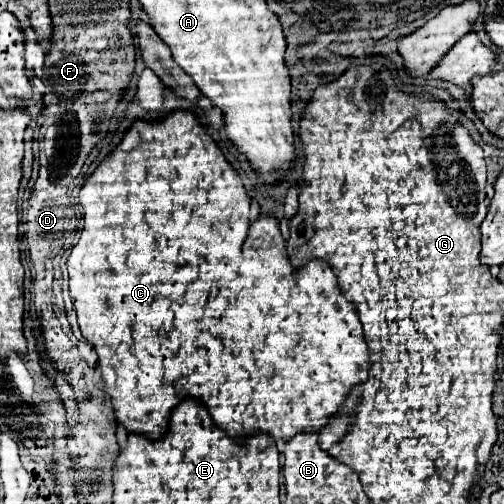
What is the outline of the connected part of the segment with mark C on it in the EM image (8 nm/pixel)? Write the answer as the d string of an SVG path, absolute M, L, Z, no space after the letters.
M175 110L155 122L137 118L131 124L131 128L123 134L123 140L117 144L117 148L105 156L105 160L95 168L95 172L81 186L79 202L85 208L83 214L85 226L67 262L69 290L75 304L79 328L83 336L97 350L101 376L105 380L105 392L113 400L115 418L125 426L127 432L145 434L151 440L161 438L167 430L171 410L189 394L205 402L215 424L233 438L243 438L261 430L261 432L269 432L275 440L279 438L289 440L297 432L321 430L327 424L327 418L339 410L339 406L345 400L345 394L355 384L367 380L369 352L363 338L361 322L355 312L355 306L347 302L345 296L341 296L333 268L325 260L309 260L303 268L291 266L279 230L279 220L271 214L259 214L259 218L249 226L249 234L247 234L249 196L243 186L243 180L239 172L225 160L221 148L211 138L211 134L207 134L197 114L189 110Z

